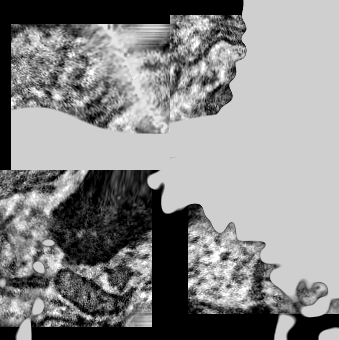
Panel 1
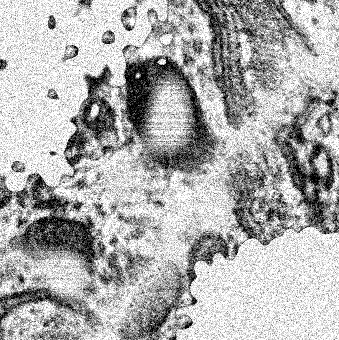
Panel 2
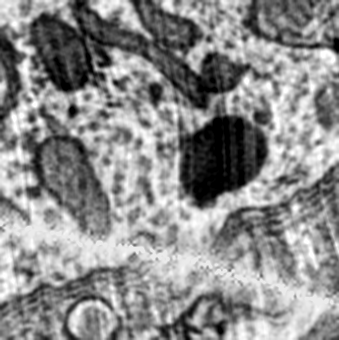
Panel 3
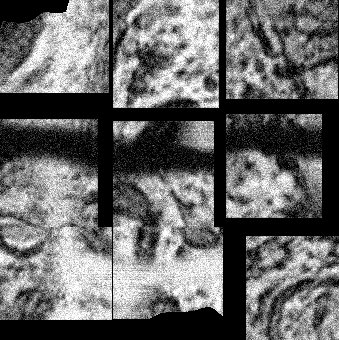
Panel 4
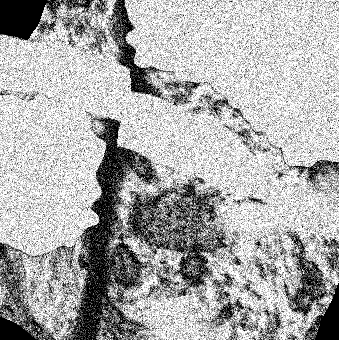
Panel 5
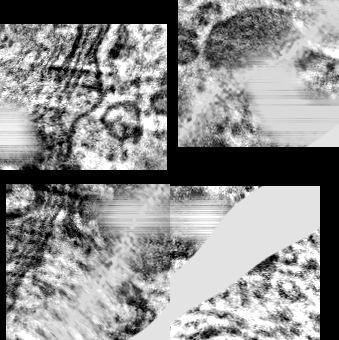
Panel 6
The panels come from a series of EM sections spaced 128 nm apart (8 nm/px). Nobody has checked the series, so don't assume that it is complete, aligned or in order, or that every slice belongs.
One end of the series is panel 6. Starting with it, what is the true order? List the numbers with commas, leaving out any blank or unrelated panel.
6, 5, 4, 3, 2, 1

